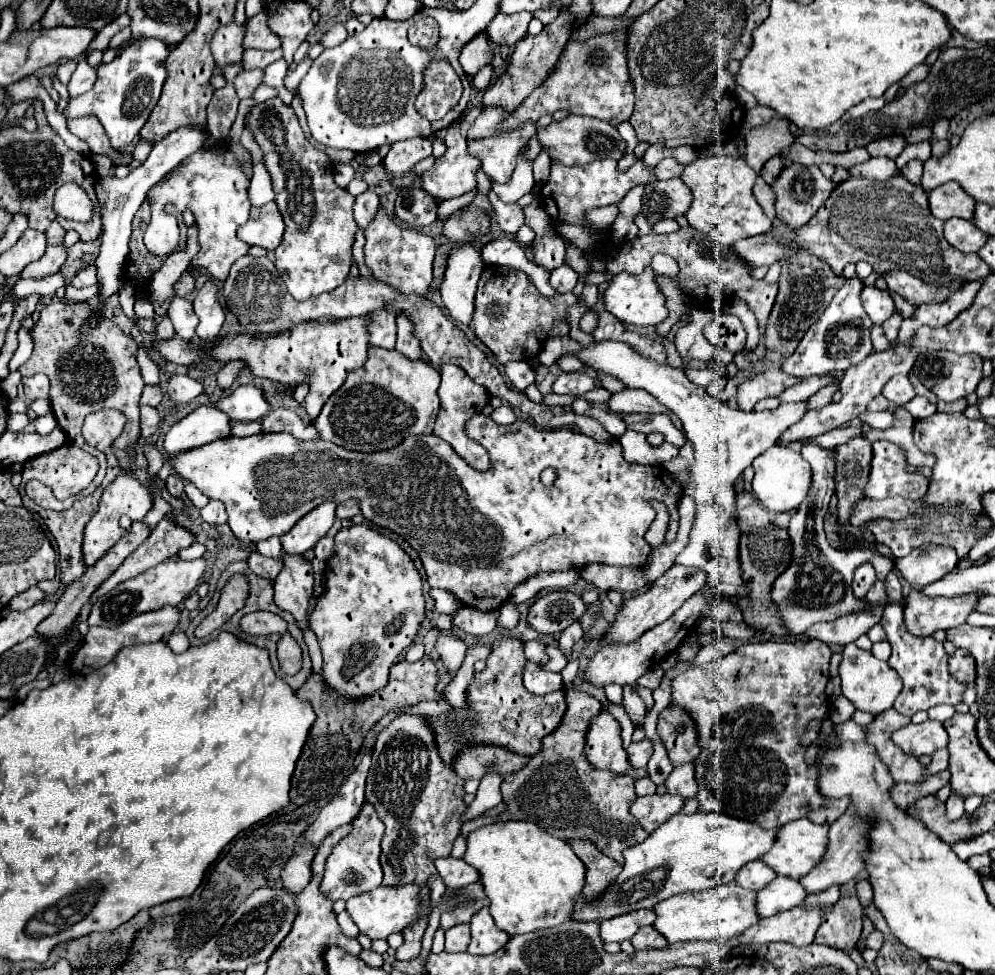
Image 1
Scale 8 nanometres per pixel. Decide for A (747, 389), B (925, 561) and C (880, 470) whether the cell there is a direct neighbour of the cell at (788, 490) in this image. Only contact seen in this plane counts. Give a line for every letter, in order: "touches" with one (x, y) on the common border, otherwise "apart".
A: apart
B: apart
C: apart

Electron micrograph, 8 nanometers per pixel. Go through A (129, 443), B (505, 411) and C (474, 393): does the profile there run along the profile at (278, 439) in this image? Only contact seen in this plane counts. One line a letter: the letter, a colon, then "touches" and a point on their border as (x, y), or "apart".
A: apart
B: touches (503, 424)
C: touches (469, 438)

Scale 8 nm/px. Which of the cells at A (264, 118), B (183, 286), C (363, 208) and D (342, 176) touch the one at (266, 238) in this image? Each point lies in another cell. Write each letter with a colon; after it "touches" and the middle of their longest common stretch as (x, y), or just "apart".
A: touches (283, 222)
B: apart
C: apart
D: apart

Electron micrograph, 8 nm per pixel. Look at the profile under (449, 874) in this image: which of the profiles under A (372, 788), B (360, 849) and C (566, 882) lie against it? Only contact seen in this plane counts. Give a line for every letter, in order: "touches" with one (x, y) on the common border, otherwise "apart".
A: touches (437, 859)
B: apart
C: touches (472, 867)

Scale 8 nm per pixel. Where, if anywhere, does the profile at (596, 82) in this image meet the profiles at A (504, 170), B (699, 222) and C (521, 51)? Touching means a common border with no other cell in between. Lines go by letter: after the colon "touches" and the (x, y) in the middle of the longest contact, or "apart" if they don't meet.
A: touches (502, 133)
B: apart
C: touches (520, 102)

